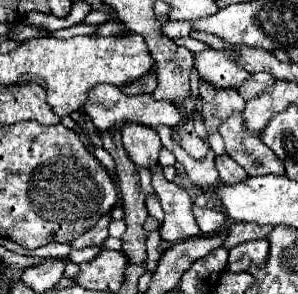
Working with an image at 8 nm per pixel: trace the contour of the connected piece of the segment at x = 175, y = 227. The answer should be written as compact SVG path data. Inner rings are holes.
M156 164L152 168L152 186L164 208L164 224L160 228L162 240L180 242L200 236L196 218L192 216L192 200L184 188L174 182L166 182L162 168Z

